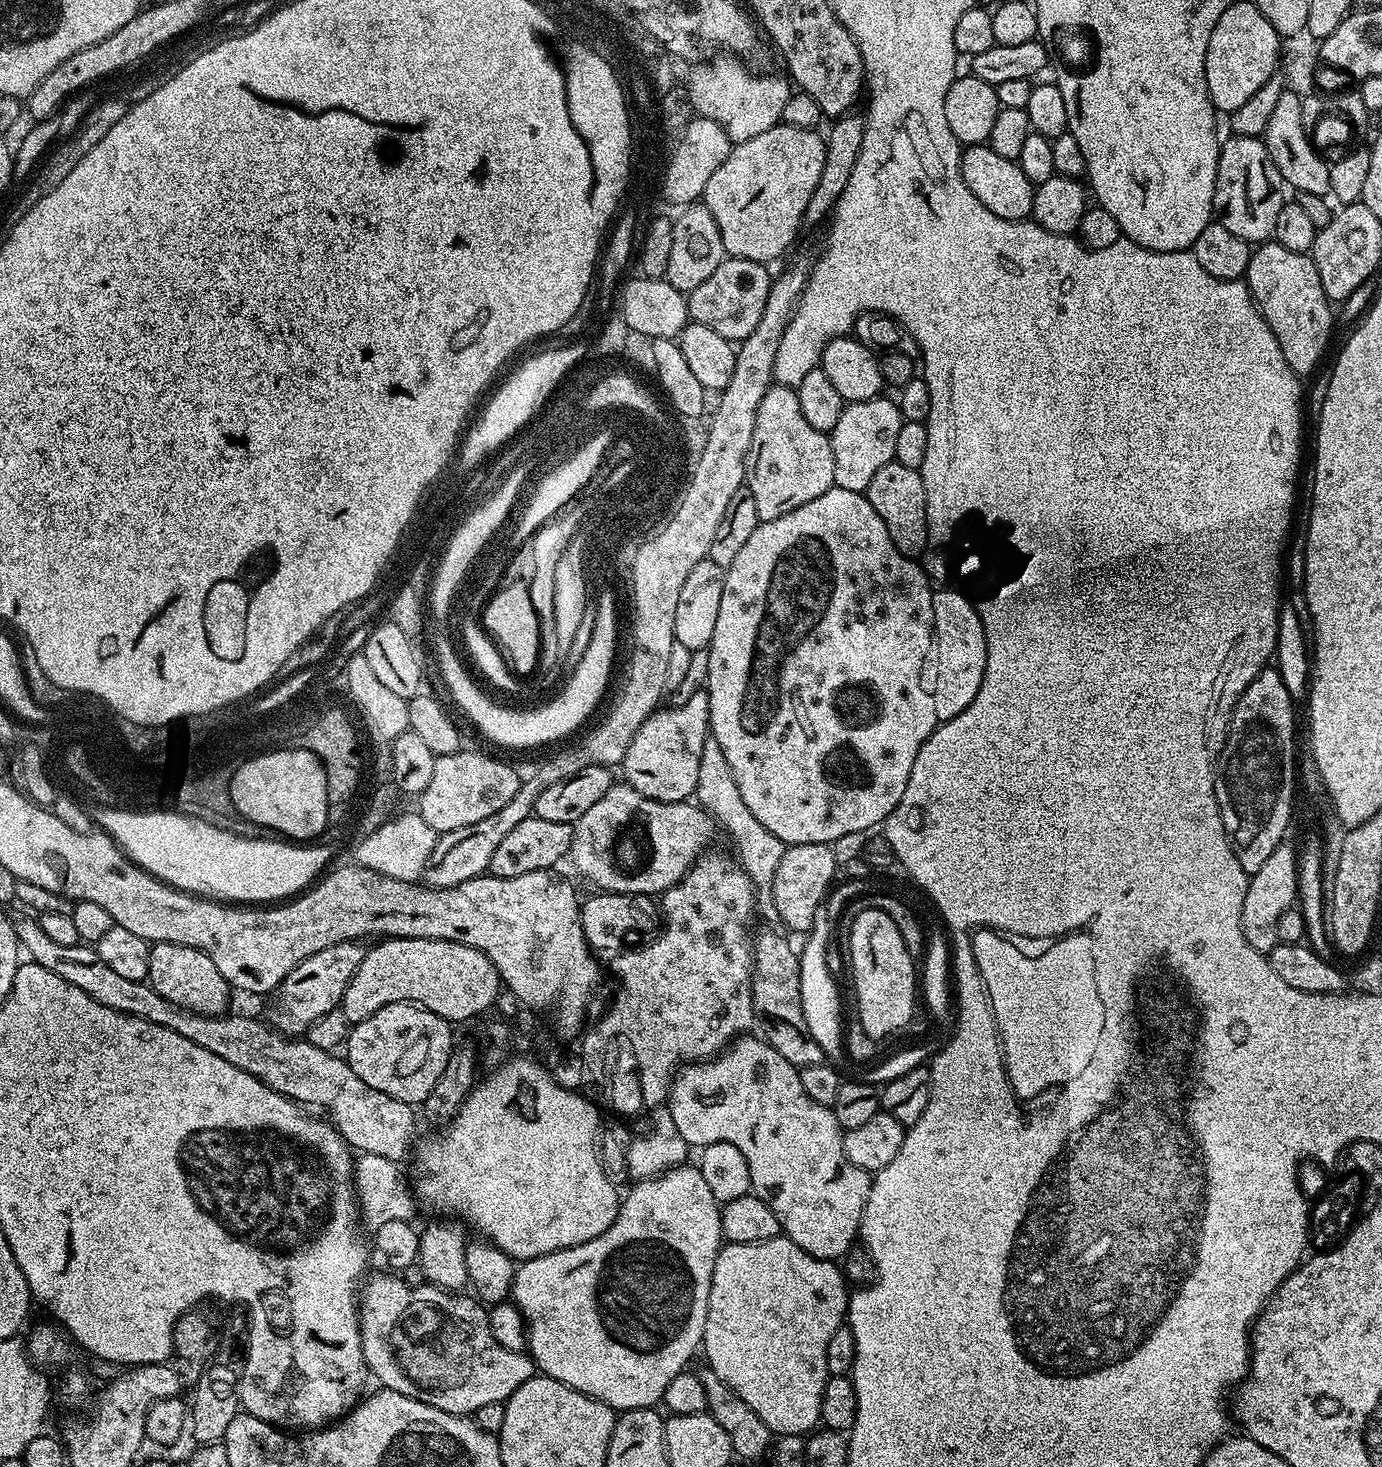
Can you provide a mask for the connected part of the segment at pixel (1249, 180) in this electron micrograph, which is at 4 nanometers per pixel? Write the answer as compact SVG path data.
M1232 136L1221 143L1212 207L1215 219L1226 230L1249 242L1267 241L1276 231L1278 210L1286 203L1284 192L1284 179L1278 174L1278 166L1274 166L1263 139Z

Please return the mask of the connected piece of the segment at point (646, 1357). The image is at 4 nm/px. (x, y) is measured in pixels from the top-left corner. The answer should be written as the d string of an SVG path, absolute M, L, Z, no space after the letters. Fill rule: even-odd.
M681 1166L678 1168L671 1168L669 1172L663 1172L661 1176L652 1176L649 1180L635 1181L627 1189L626 1195L621 1199L620 1209L618 1214L614 1218L614 1222L610 1226L610 1230L602 1230L602 1234L598 1234L598 1238L590 1238L590 1242L582 1242L578 1246L570 1246L566 1250L558 1250L557 1252L551 1252L550 1254L542 1254L538 1258L533 1260L525 1260L517 1267L516 1277L512 1283L512 1290L510 1293L511 1303L516 1305L517 1310L524 1316L524 1323L526 1325L526 1331L528 1333L528 1346L527 1353L532 1357L532 1361L535 1362L537 1369L543 1375L554 1378L558 1382L562 1382L566 1386L570 1386L574 1390L578 1390L582 1394L592 1396L596 1400L601 1400L606 1406L610 1406L614 1410L620 1412L628 1412L632 1408L651 1408L656 1406L660 1400L664 1398L666 1394L666 1386L670 1386L670 1381L674 1378L678 1378L678 1374L685 1371L689 1367L688 1364L692 1360L692 1355L701 1351L704 1343L704 1331L706 1330L706 1314L708 1313L708 1303L710 1302L710 1286L712 1285L712 1275L714 1274L714 1262L718 1258L722 1247L722 1237L720 1234L720 1210L721 1205L717 1204L714 1194L710 1194L710 1186L706 1186L706 1178L702 1178L699 1167Z

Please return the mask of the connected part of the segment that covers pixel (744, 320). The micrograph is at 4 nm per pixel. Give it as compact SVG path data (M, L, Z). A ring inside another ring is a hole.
M737 256L726 258L718 270L714 270L714 274L710 274L710 278L698 286L698 290L687 293L689 317L695 323L710 326L710 330L714 330L714 334L722 334L722 338L733 342L745 340L753 332L754 326L758 326L762 309L766 307L766 294L770 294L774 279L773 273L768 273L768 270L768 264Z

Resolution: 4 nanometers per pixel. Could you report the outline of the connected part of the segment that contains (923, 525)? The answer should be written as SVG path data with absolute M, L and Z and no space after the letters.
M890 463L882 466L878 474L870 482L866 493L870 506L878 510L878 518L886 522L886 530L890 530L890 542L903 556L923 557L928 548L928 523L926 522L926 486L922 486L922 478L917 469Z

